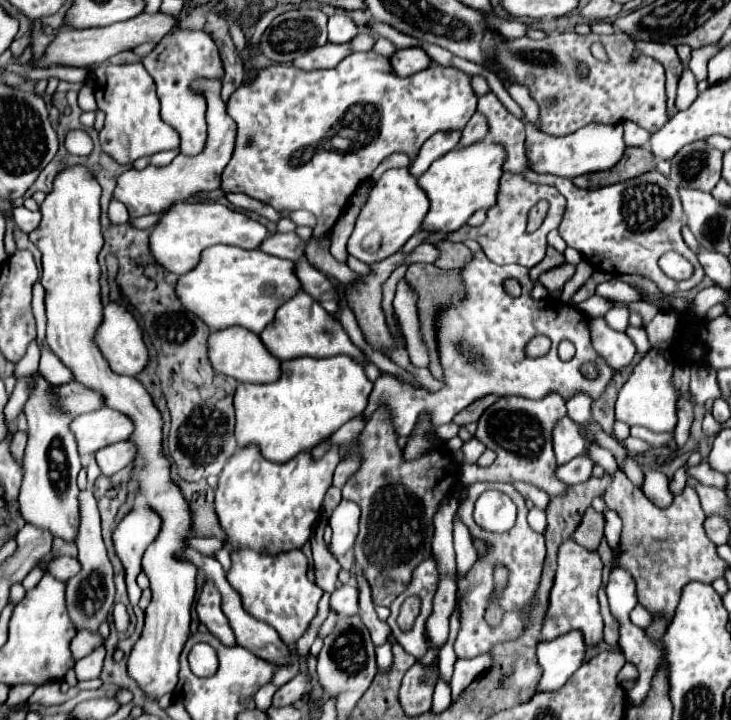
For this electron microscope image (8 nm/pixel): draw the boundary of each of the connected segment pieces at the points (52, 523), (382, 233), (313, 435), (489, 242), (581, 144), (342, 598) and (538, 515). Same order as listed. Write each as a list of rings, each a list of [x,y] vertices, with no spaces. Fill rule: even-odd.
[[[37,379],[35,391],[25,403],[25,417],[29,423],[29,441],[23,457],[25,477],[19,493],[21,515],[27,523],[49,531],[53,537],[59,537],[67,543],[75,543],[77,525],[79,525],[79,487],[77,473],[81,471],[81,457],[77,453],[75,437],[69,431],[71,415],[65,415],[61,409],[53,407],[51,385]]]
[[[389,169],[375,183],[367,203],[361,207],[355,231],[347,243],[349,255],[367,265],[393,255],[421,227],[421,221],[427,211],[429,211],[427,195],[419,189],[417,179],[409,175],[409,169]]]
[[[333,355],[323,359],[313,357],[295,357],[289,361],[281,361],[281,375],[275,383],[265,385],[253,385],[253,383],[239,383],[235,391],[235,437],[237,445],[259,445],[265,459],[275,463],[285,463],[291,457],[295,457],[303,449],[313,449],[317,443],[321,443],[325,437],[333,435],[343,423],[347,423],[351,417],[365,411],[365,403],[369,399],[369,393],[373,389],[373,383],[365,377],[365,371],[361,365],[357,365],[347,355]]]
[[[504,172],[499,181],[499,191],[497,191],[497,203],[493,207],[489,207],[487,211],[487,219],[483,225],[479,227],[461,227],[449,235],[445,235],[443,239],[449,239],[451,243],[463,243],[467,239],[475,239],[481,249],[485,251],[485,255],[497,263],[497,265],[509,265],[509,263],[517,263],[517,265],[523,265],[523,267],[533,267],[537,265],[543,257],[545,257],[545,249],[547,249],[547,233],[551,229],[557,229],[559,223],[561,223],[561,217],[563,217],[563,211],[565,211],[565,201],[563,201],[563,195],[555,189],[555,187],[549,187],[549,185],[533,185],[527,181],[522,175]],[[541,199],[547,199],[549,201],[549,213],[543,221],[543,225],[539,227],[539,231],[535,233],[527,233],[525,227],[527,227],[527,213],[529,209],[541,201]]]
[[[525,123],[525,143],[527,143],[527,161],[529,169],[535,169],[541,175],[557,175],[557,177],[577,177],[593,171],[605,171],[613,167],[625,151],[623,141],[623,125],[599,125],[591,123],[571,135],[553,137],[537,131],[531,123]]]
[[[341,585],[339,589],[335,589],[335,593],[331,595],[331,609],[335,609],[337,613],[345,613],[345,615],[355,615],[357,607],[357,587],[353,585]]]
[[[533,507],[533,509],[529,511],[527,521],[529,521],[529,525],[531,525],[535,531],[539,531],[539,533],[543,533],[543,531],[545,531],[545,527],[547,527],[545,511],[541,511],[541,509],[537,509],[537,507]]]

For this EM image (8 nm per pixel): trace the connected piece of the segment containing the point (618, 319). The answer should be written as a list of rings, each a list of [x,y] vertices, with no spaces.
[[[613,307],[603,319],[609,323],[609,327],[613,327],[615,331],[625,331],[627,327],[627,317],[629,317],[629,311],[625,307]]]

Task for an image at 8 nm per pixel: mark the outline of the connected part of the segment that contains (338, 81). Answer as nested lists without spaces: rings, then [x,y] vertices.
[[[365,51],[365,53],[353,53],[349,57],[345,57],[337,67],[333,69],[319,69],[319,71],[299,71],[291,65],[269,65],[261,71],[257,71],[255,79],[243,83],[227,101],[227,113],[231,115],[231,119],[237,123],[237,143],[235,143],[235,153],[229,161],[229,165],[225,167],[223,175],[221,175],[221,191],[225,195],[229,193],[245,193],[265,205],[271,205],[273,209],[277,209],[279,213],[287,211],[297,211],[297,209],[305,209],[309,213],[315,215],[317,223],[313,227],[313,235],[311,239],[317,239],[317,235],[327,235],[331,233],[331,229],[335,227],[337,219],[341,217],[349,197],[355,193],[355,189],[365,183],[367,179],[371,179],[373,171],[377,169],[377,165],[391,153],[407,153],[411,159],[417,155],[419,147],[423,145],[425,139],[429,139],[433,133],[437,131],[461,131],[465,127],[465,123],[473,117],[477,109],[477,97],[469,85],[469,75],[465,75],[463,71],[455,69],[455,67],[443,67],[443,65],[431,65],[415,75],[409,77],[397,77],[391,71],[389,59],[377,55],[375,51]]]

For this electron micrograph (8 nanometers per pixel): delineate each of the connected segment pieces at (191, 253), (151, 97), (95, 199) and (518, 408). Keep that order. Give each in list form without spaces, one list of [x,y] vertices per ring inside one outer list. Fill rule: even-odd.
[[[189,201],[189,203],[173,203],[157,221],[157,225],[149,233],[149,251],[153,259],[161,263],[167,271],[175,275],[183,275],[191,271],[199,253],[211,245],[235,245],[241,249],[257,249],[261,241],[267,237],[267,229],[249,219],[243,213],[237,213],[215,201]]]
[[[143,63],[131,65],[99,65],[95,69],[95,99],[97,107],[105,111],[105,125],[99,131],[101,149],[121,165],[133,165],[133,161],[179,147],[179,135],[165,125],[159,115],[159,99],[155,95],[153,77],[145,71]]]
[[[85,165],[65,167],[55,177],[53,191],[41,203],[39,211],[43,215],[43,219],[39,223],[39,229],[29,233],[29,239],[41,251],[41,261],[43,261],[41,285],[45,287],[45,307],[47,307],[47,345],[61,359],[61,363],[73,373],[73,381],[97,391],[105,399],[107,407],[129,415],[129,419],[135,425],[135,431],[129,437],[129,441],[137,447],[137,457],[133,459],[133,469],[131,469],[129,481],[137,485],[137,493],[143,495],[147,499],[147,505],[151,509],[155,509],[157,515],[161,515],[161,519],[163,519],[161,531],[159,531],[157,539],[147,547],[147,551],[143,555],[143,563],[141,563],[143,573],[151,581],[153,599],[151,599],[149,607],[145,609],[145,625],[143,625],[141,637],[135,643],[135,647],[129,655],[129,663],[127,663],[129,675],[139,683],[139,687],[143,691],[147,691],[147,695],[159,699],[161,695],[171,693],[177,685],[177,675],[181,669],[179,667],[179,653],[189,637],[189,623],[191,623],[189,611],[191,611],[191,605],[195,601],[195,591],[197,591],[197,583],[195,583],[197,581],[197,567],[191,561],[183,559],[181,551],[185,551],[189,547],[187,543],[193,537],[193,513],[191,513],[191,507],[189,507],[187,499],[183,497],[179,485],[171,477],[169,459],[163,455],[163,437],[161,437],[163,421],[161,421],[161,413],[155,407],[151,395],[145,391],[145,387],[135,377],[115,375],[109,369],[109,365],[103,359],[97,345],[93,343],[95,329],[99,327],[99,323],[103,319],[103,305],[101,305],[101,295],[99,295],[101,271],[99,271],[99,263],[97,263],[97,255],[103,247],[103,235],[99,229],[99,197],[101,197],[101,185],[97,183],[95,173],[89,167],[85,167]]]
[[[507,395],[495,401],[491,407],[487,407],[477,421],[475,437],[489,449],[497,453],[497,459],[491,467],[477,467],[477,465],[463,465],[461,467],[461,483],[473,485],[479,481],[525,481],[533,483],[547,495],[565,495],[569,489],[567,483],[561,483],[555,475],[557,461],[553,455],[553,427],[557,425],[557,419],[563,419],[567,415],[565,401],[561,395],[545,395],[545,399],[521,399],[517,395]]]

